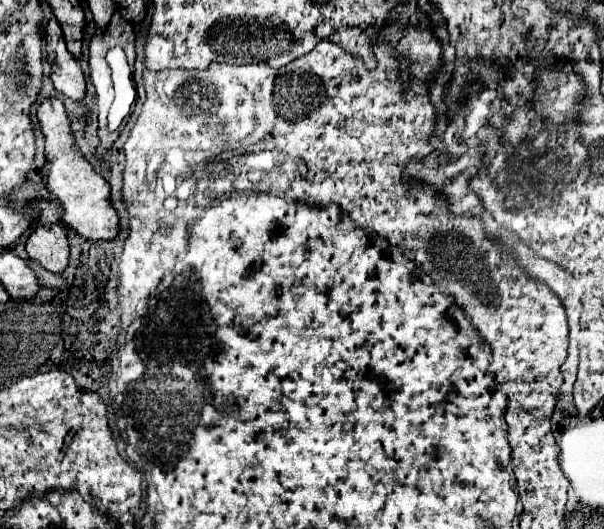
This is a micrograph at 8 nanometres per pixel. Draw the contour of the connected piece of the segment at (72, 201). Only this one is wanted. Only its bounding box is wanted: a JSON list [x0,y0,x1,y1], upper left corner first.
[37,96,119,240]

